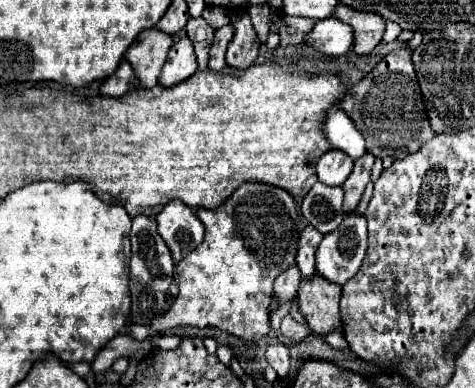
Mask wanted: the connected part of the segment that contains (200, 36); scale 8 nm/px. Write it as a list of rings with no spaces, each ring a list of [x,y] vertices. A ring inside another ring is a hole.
[[[191,17],[187,21],[187,37],[193,41],[193,47],[195,47],[195,55],[197,55],[197,61],[199,61],[199,69],[207,69],[207,61],[209,61],[209,49],[211,49],[211,43],[213,43],[213,35],[215,35],[215,29],[203,19],[203,17]]]

